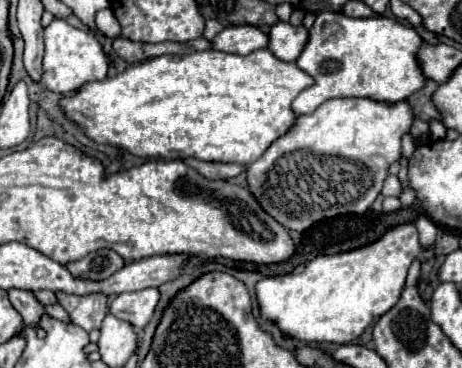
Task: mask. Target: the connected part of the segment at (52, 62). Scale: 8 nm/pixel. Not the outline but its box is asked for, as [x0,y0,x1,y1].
[42,19,108,93]

